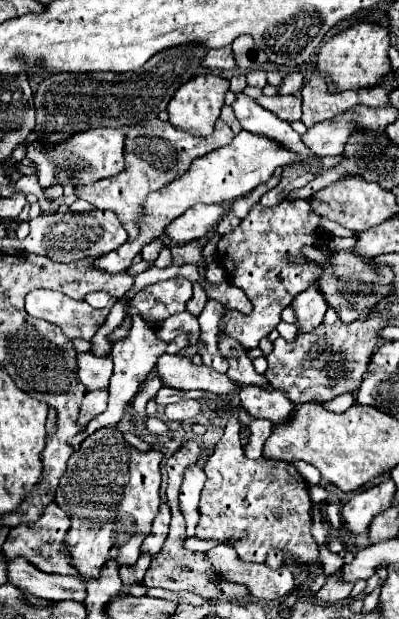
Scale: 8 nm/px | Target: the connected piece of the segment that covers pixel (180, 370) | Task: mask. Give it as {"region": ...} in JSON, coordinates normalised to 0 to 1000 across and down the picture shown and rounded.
{"region":[[[404,572],[388,588],[388,601],[409,624],[444,630],[514,630],[544,640],[564,640],[594,627],[564,604],[549,604],[514,588],[494,591],[479,578],[449,572]]]}

